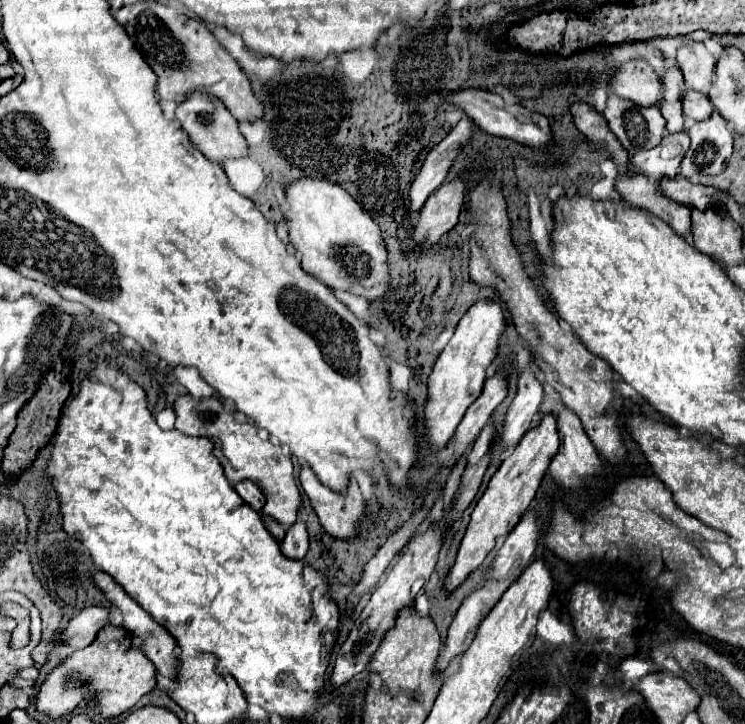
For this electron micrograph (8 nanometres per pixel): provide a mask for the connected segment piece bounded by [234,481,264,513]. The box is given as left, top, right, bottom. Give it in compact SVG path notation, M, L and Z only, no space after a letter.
M242 481L242 483L238 483L234 489L238 491L238 495L240 495L256 513L262 511L262 507L264 507L264 495L262 495L262 491L260 491L252 481Z

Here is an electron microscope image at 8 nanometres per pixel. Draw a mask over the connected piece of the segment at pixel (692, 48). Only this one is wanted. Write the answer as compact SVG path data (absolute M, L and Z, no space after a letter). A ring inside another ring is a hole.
M688 41L676 51L678 65L682 69L684 81L690 89L706 91L710 81L714 81L714 57L700 41Z

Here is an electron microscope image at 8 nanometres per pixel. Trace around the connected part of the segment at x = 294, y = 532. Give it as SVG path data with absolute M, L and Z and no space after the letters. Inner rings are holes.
M298 521L296 525L292 525L286 531L284 541L280 543L282 553L290 559L304 559L306 551L308 551L308 533L306 533L306 525L302 521Z

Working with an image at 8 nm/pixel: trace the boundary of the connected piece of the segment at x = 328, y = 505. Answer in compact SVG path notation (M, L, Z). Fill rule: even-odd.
M302 467L300 485L306 491L322 527L340 539L352 539L358 523L364 519L364 497L354 477L344 493L322 485L310 467Z

